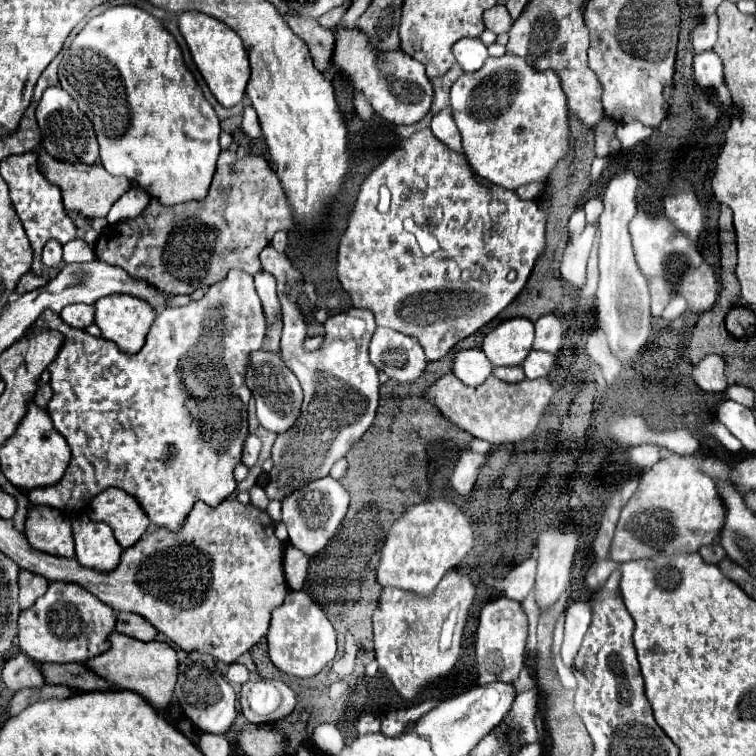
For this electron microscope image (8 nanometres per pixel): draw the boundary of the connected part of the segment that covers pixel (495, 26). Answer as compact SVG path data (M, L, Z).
M498 4L498 6L490 8L490 10L486 10L486 12L484 12L484 26L486 26L490 32L494 32L494 34L508 32L510 26L512 26L512 18L510 18L506 6Z

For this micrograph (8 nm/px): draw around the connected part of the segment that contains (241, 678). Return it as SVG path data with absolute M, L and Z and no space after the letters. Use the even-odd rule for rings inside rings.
M232 664L230 668L228 668L228 680L230 682L238 682L238 684L244 684L246 680L248 680L248 676L250 676L250 672L248 672L248 668L244 666L244 664Z

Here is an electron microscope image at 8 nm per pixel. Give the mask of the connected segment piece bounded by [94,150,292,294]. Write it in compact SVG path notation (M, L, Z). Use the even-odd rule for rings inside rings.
M224 150L218 158L218 168L210 186L210 192L204 200L186 202L178 206L162 206L158 200L150 200L148 208L138 216L112 226L106 226L98 236L94 246L96 258L108 264L124 268L136 280L146 280L158 292L168 294L192 294L196 288L208 288L218 280L226 278L228 270L240 268L248 274L262 272L262 264L258 254L264 246L270 244L272 236L278 230L292 228L292 212L286 204L286 196L282 186L278 184L276 174L270 164L262 156L248 154L246 158L238 158L234 152Z

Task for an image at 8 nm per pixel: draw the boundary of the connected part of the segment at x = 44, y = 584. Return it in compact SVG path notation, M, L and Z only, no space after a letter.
M28 570L20 572L20 608L30 608L48 588L48 580Z

